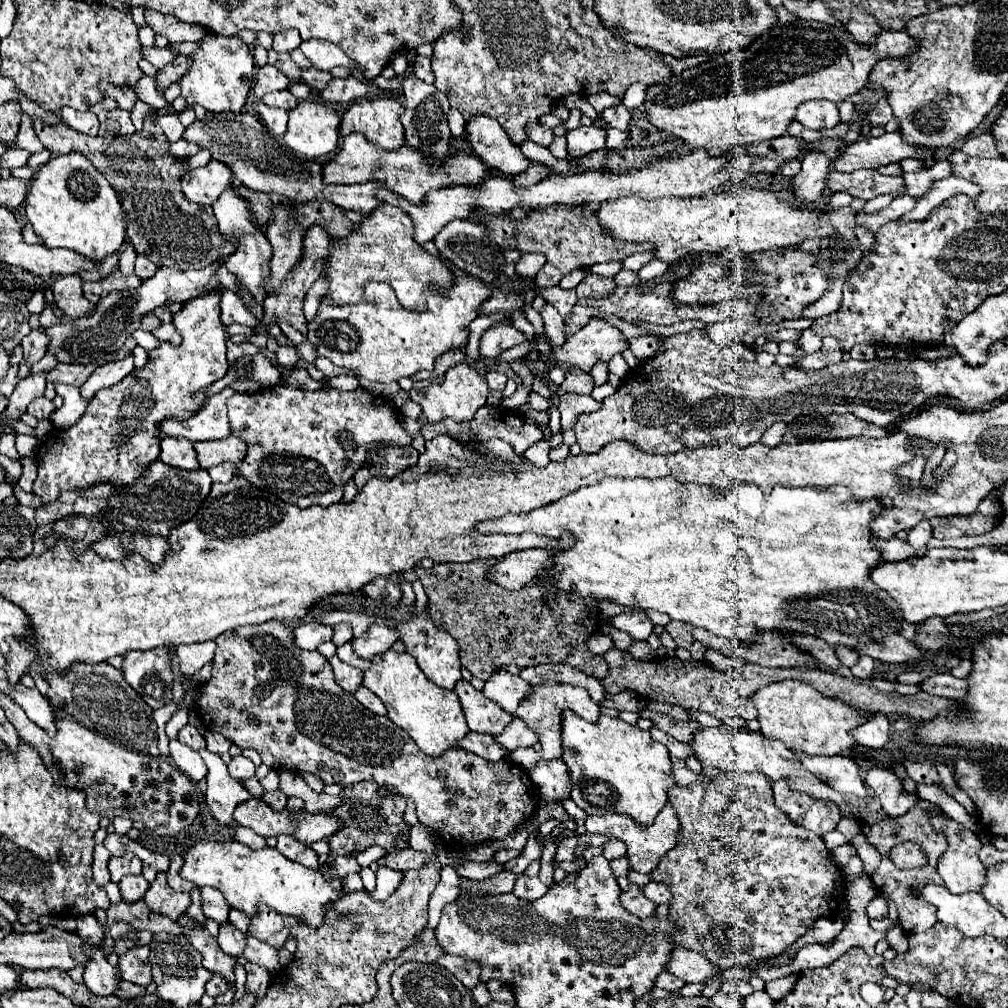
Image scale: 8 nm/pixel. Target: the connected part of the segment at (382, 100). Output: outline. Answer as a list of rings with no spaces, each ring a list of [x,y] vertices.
[[[392,95],[360,99],[344,113],[340,133],[358,131],[386,151],[398,149],[406,143],[404,125],[400,123],[402,113],[404,113],[402,103]]]

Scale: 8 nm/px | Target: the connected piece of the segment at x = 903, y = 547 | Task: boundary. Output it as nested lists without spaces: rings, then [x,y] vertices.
[[[892,537],[892,539],[876,539],[874,545],[882,553],[882,559],[884,561],[904,561],[904,559],[916,557],[914,547],[910,547],[908,541],[902,541],[898,537]]]

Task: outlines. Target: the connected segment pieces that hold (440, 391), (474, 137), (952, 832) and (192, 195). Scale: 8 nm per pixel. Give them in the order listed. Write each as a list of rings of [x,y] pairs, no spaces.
[[[460,363],[446,371],[442,383],[416,381],[408,395],[412,401],[416,401],[422,407],[422,413],[428,417],[428,421],[440,421],[444,417],[450,417],[454,421],[468,421],[490,397],[490,387],[474,367]]]
[[[476,113],[474,117],[470,117],[466,135],[474,153],[504,175],[518,175],[530,165],[520,147],[516,147],[508,139],[500,123],[496,123],[496,119],[490,115]]]
[[[936,809],[936,811],[928,813],[928,815],[930,815],[930,821],[932,821],[932,827],[936,831],[942,831],[946,835],[946,839],[948,839],[948,849],[938,859],[938,873],[944,879],[944,885],[950,891],[980,891],[980,885],[984,883],[984,869],[986,869],[978,859],[978,849],[982,847],[980,839],[972,831],[964,829],[960,823],[956,823],[952,817],[948,817],[940,809]]]
[[[210,161],[208,165],[198,167],[180,179],[184,197],[200,205],[212,205],[216,197],[228,189],[228,185],[232,185],[232,173],[220,161]]]

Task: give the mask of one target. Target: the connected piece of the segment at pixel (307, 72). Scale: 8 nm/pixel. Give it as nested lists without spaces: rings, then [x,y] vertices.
[[[316,67],[302,69],[302,81],[306,85],[310,85],[312,89],[316,89],[316,91],[322,91],[330,83],[330,79],[332,79],[332,75],[328,71],[320,71]]]

